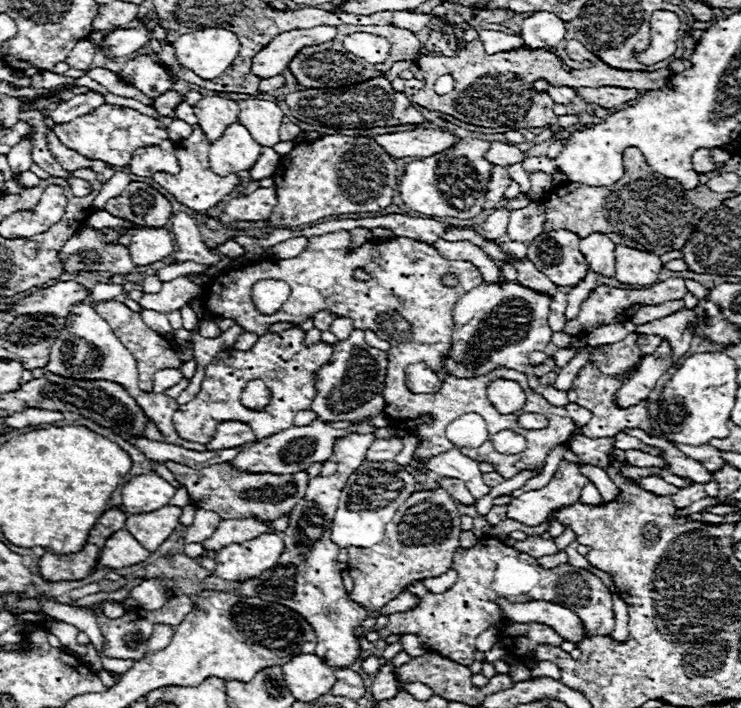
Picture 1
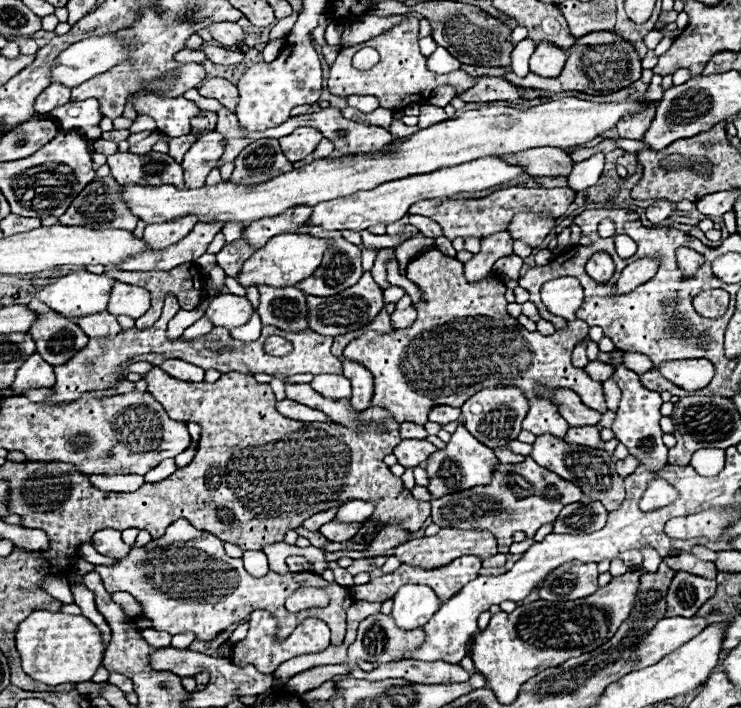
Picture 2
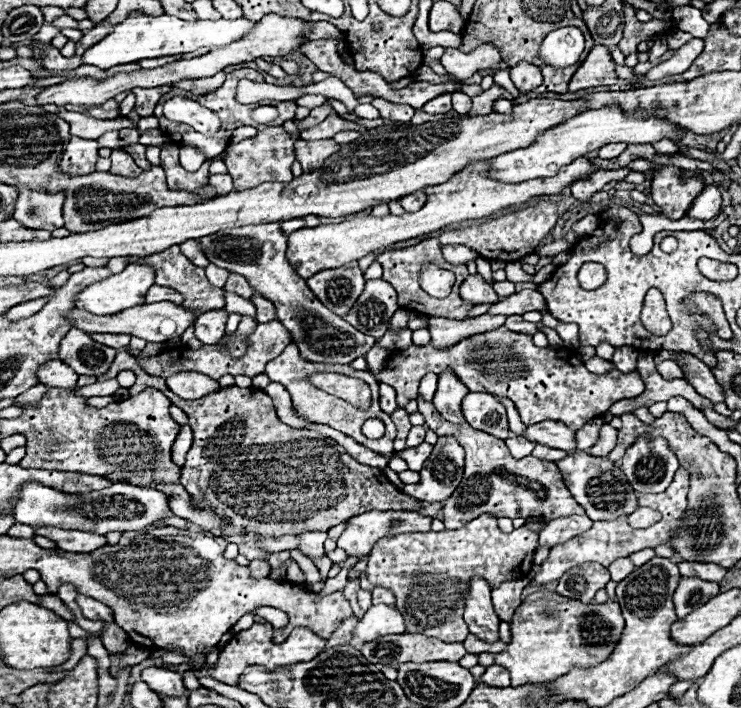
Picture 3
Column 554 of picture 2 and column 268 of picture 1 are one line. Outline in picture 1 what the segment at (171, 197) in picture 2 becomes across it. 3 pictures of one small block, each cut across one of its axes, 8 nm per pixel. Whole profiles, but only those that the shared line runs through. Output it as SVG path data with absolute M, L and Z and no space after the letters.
M238 100L238 122L250 128L250 134L262 146L274 146L280 142L280 122L284 118L280 106L272 100Z

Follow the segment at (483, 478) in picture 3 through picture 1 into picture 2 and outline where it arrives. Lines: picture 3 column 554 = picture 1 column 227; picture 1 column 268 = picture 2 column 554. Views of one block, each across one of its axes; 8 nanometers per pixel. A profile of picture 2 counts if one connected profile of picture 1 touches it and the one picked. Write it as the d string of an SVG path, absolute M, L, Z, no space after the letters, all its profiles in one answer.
M530 456L520 464L500 464L488 486L476 486L464 492L448 494L440 500L432 500L432 522L440 528L482 528L496 536L498 554L508 554L514 532L526 532L534 536L540 526L558 518L558 512L566 504L574 504L584 494L568 480L554 476L554 472L538 466Z

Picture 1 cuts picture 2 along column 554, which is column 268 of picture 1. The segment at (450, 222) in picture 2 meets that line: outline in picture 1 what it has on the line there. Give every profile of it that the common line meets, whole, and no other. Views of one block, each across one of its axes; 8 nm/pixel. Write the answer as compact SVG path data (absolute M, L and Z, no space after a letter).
M258 188L248 196L232 198L226 204L226 210L220 214L220 220L224 224L234 224L236 220L244 220L244 222L266 220L272 214L274 206L276 206L276 190Z

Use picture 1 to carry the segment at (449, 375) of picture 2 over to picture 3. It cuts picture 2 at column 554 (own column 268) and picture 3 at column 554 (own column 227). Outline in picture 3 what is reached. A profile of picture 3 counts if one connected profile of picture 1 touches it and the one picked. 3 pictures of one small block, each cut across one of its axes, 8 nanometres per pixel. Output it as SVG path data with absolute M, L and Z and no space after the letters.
M504 326L470 336L444 350L436 350L432 346L410 346L408 350L396 350L378 374L378 382L392 384L398 394L398 406L404 406L410 398L418 396L418 382L422 376L428 372L440 374L442 368L452 368L470 392L490 392L494 396L514 400L526 426L542 420L558 420L568 428L578 430L592 418L604 414L614 402L634 398L644 392L644 380L638 370L624 374L612 368L606 374L592 374L584 368L584 362L576 352L564 348L538 348L532 344L532 336L510 332Z

